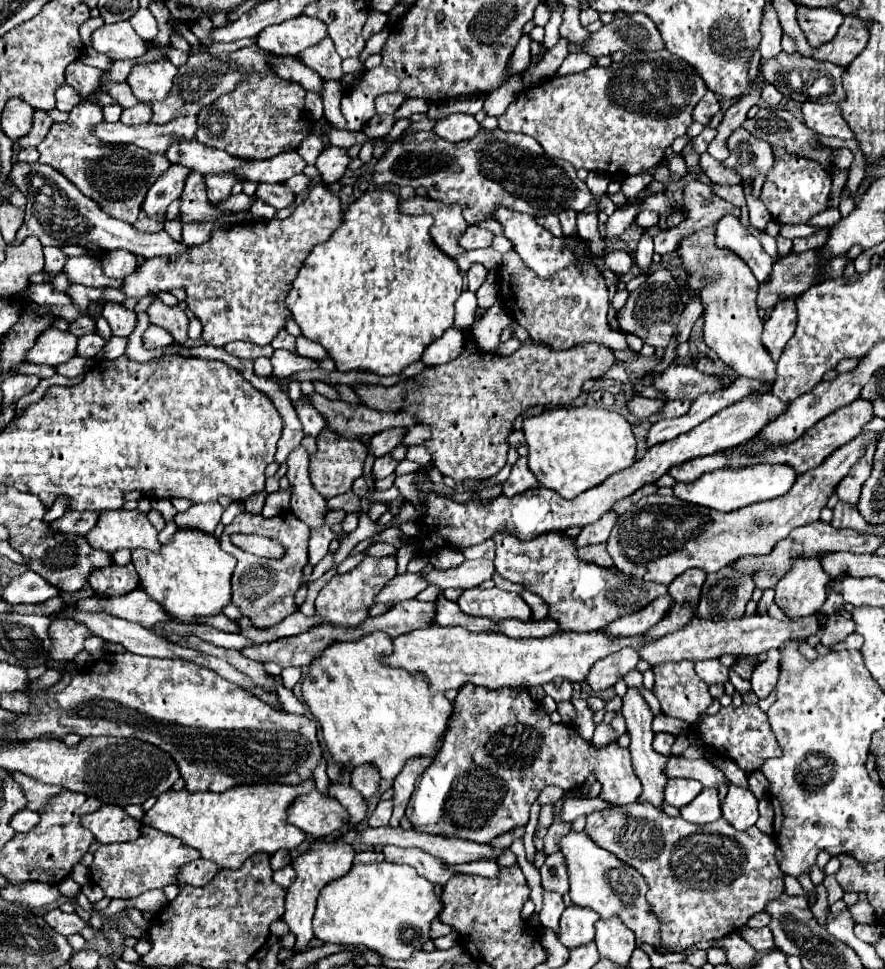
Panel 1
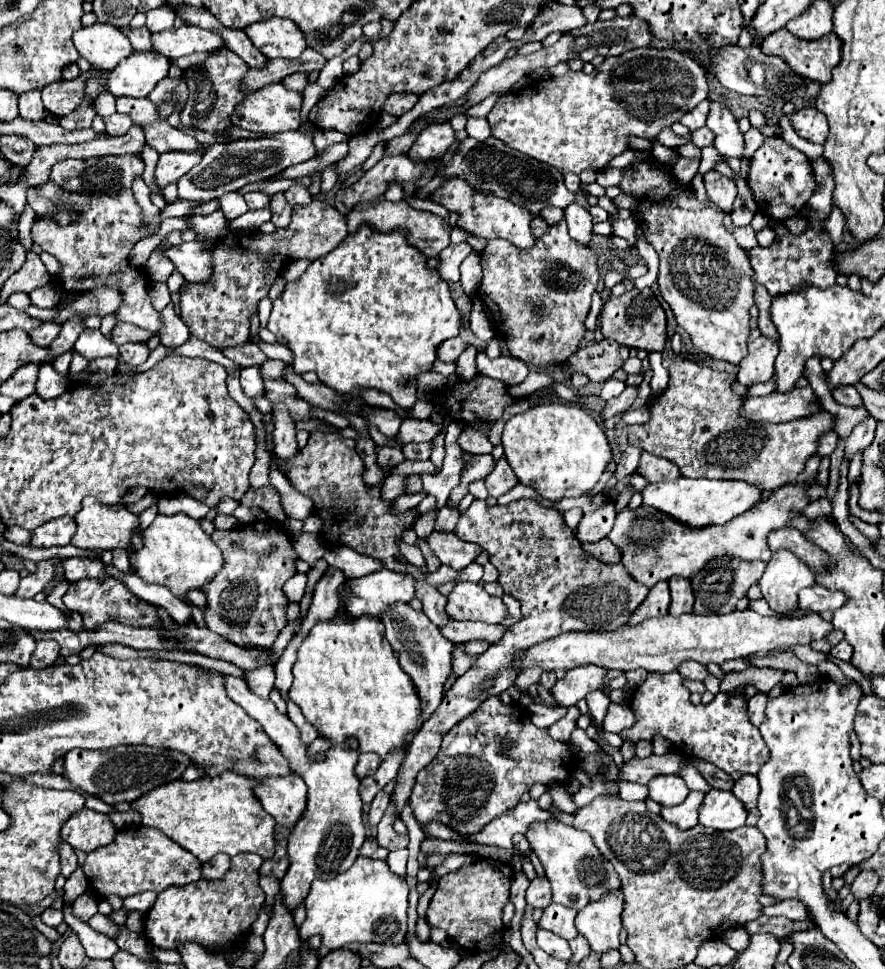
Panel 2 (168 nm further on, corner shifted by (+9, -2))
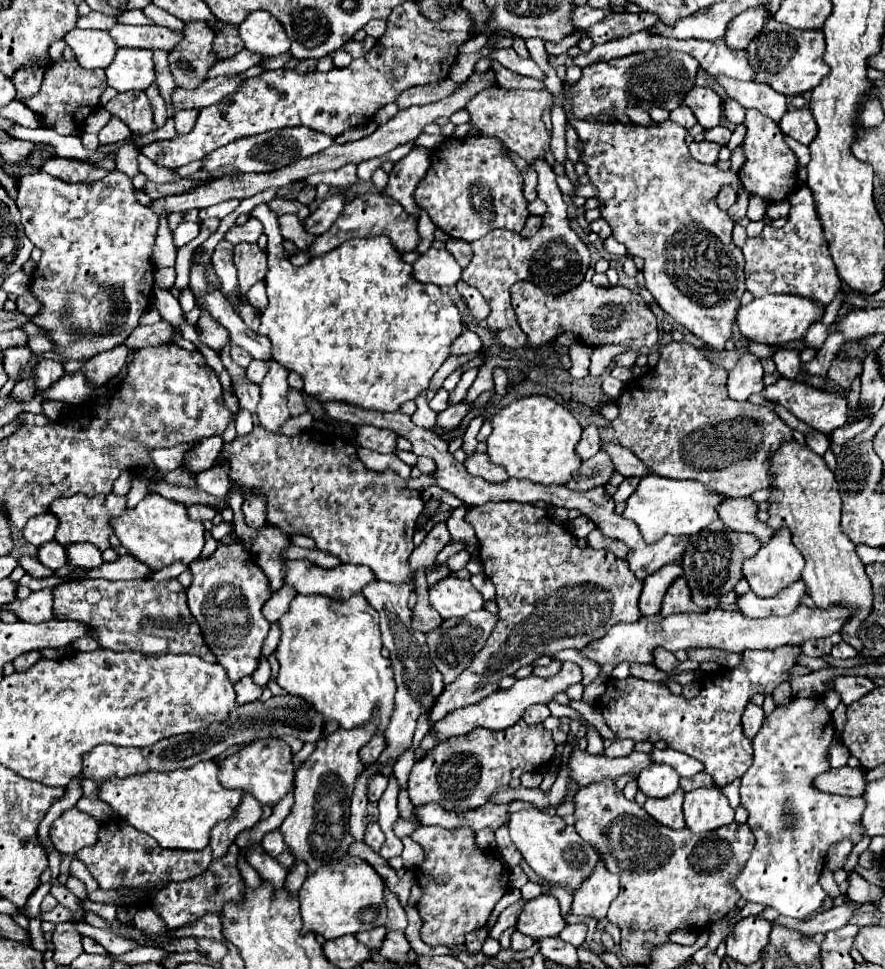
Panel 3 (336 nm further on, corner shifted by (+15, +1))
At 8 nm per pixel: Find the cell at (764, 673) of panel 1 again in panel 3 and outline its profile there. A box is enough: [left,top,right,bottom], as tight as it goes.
[743,703,765,737]

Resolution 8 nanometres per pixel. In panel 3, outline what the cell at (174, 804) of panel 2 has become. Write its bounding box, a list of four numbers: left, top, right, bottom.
[99,761,243,851]

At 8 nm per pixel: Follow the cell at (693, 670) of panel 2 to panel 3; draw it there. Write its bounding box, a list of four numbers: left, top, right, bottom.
[653,649,679,673]

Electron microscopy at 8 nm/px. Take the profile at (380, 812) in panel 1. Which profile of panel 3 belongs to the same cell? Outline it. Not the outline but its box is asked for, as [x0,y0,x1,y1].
[369,775,387,801]

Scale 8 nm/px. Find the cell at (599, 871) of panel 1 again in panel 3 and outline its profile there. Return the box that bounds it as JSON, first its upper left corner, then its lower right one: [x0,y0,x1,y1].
[509,809,599,893]

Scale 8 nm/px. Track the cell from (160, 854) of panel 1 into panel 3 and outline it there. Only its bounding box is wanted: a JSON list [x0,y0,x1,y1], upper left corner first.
[75,819,211,889]

